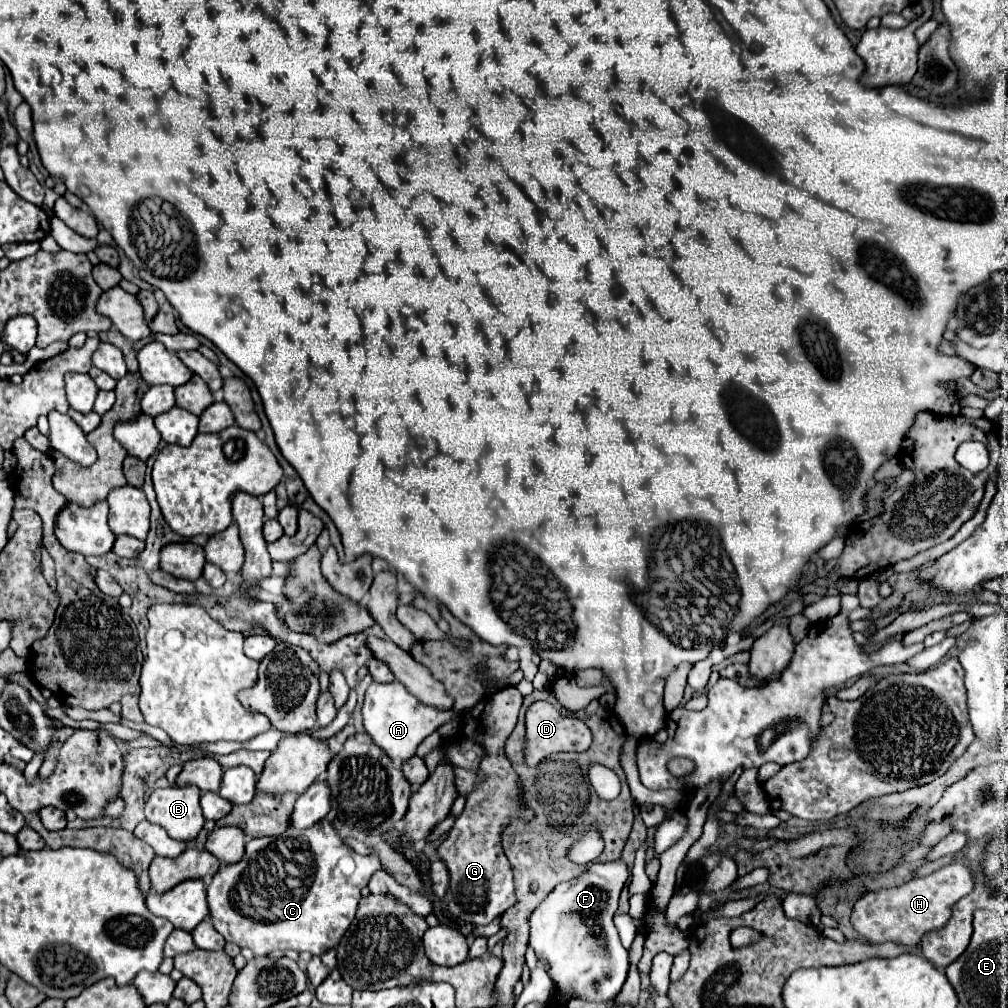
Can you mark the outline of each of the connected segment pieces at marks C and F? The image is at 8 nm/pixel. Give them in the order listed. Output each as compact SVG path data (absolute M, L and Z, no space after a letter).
M328 817L320 819L316 825L308 827L308 829L302 829L302 831L284 831L280 837L260 837L260 839L250 839L246 843L246 855L242 861L234 863L234 865L220 865L220 871L212 877L212 881L206 885L206 893L208 893L208 907L210 907L210 917L212 917L212 925L216 927L216 931L230 943L236 943L240 949L248 947L252 949L254 955L268 955L272 951L284 951L284 949L294 949L294 951L308 951L312 955L322 955L326 953L328 949L336 947L344 935L344 931L350 927L350 923L354 921L354 915L356 915L356 905L358 905L358 899L362 897L360 891L362 887L368 885L370 877L374 871L382 869L382 865L379 859L372 857L372 855L358 855L356 851L352 851L350 847L346 847L342 843L342 839L336 835L336 829L332 827L332 823L328 821Z
M612 861L612 863L594 863L588 871L584 871L580 877L560 883L546 895L546 899L530 913L528 925L530 925L530 937L528 947L534 949L536 957L546 961L546 973L554 985L554 989L562 991L564 997L580 999L580 1001L592 1001L592 1003L606 1003L614 999L628 975L628 951L622 947L618 931L614 927L614 913L618 909L618 897L628 879L626 863Z

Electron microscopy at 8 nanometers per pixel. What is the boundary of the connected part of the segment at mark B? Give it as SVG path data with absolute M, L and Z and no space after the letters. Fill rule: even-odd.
M194 785L152 791L144 813L146 821L164 827L166 833L178 841L194 839L204 825L200 791Z

